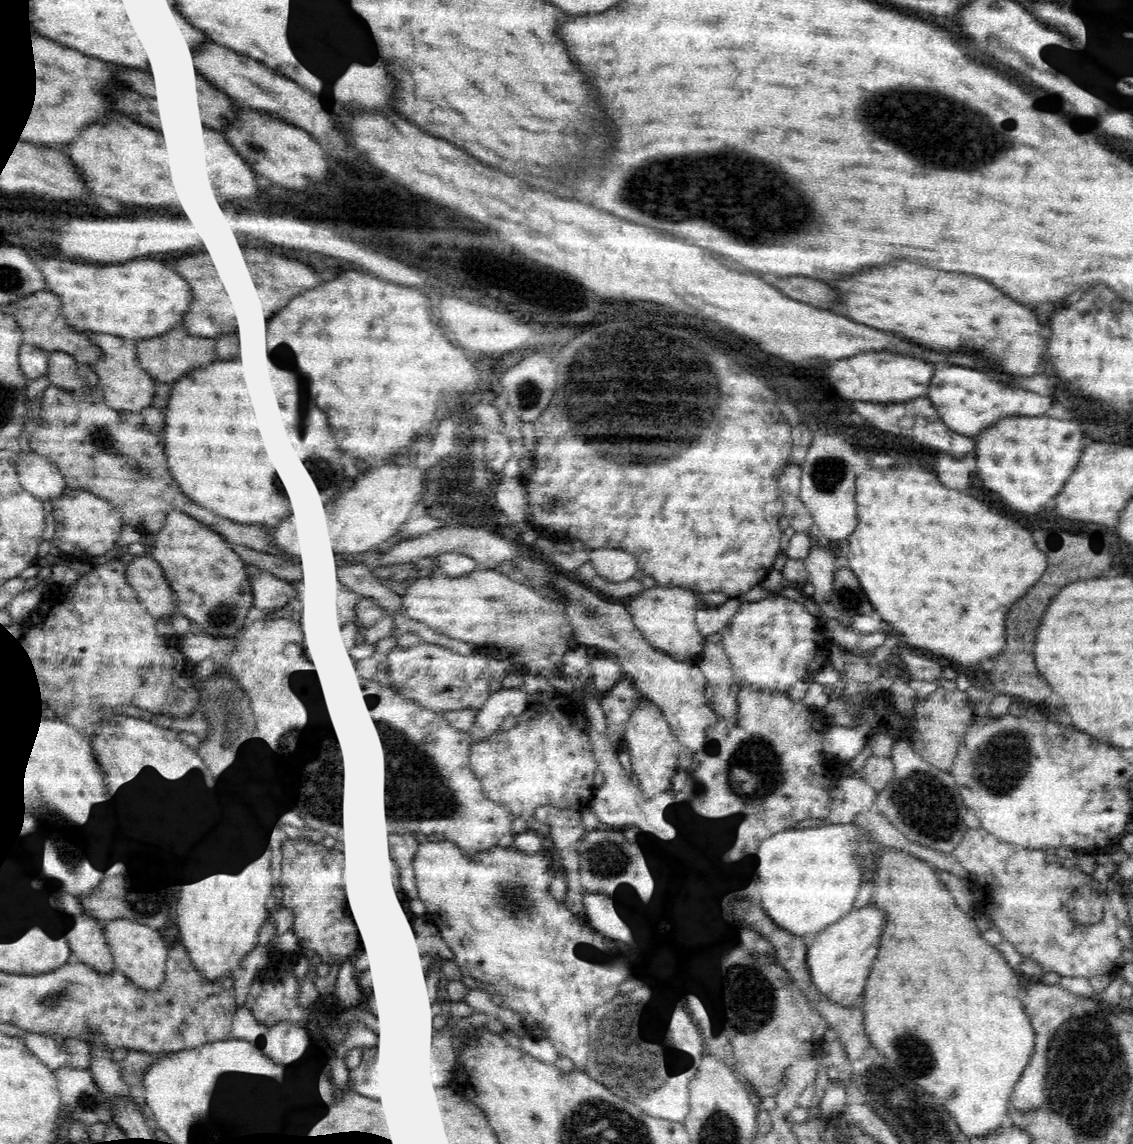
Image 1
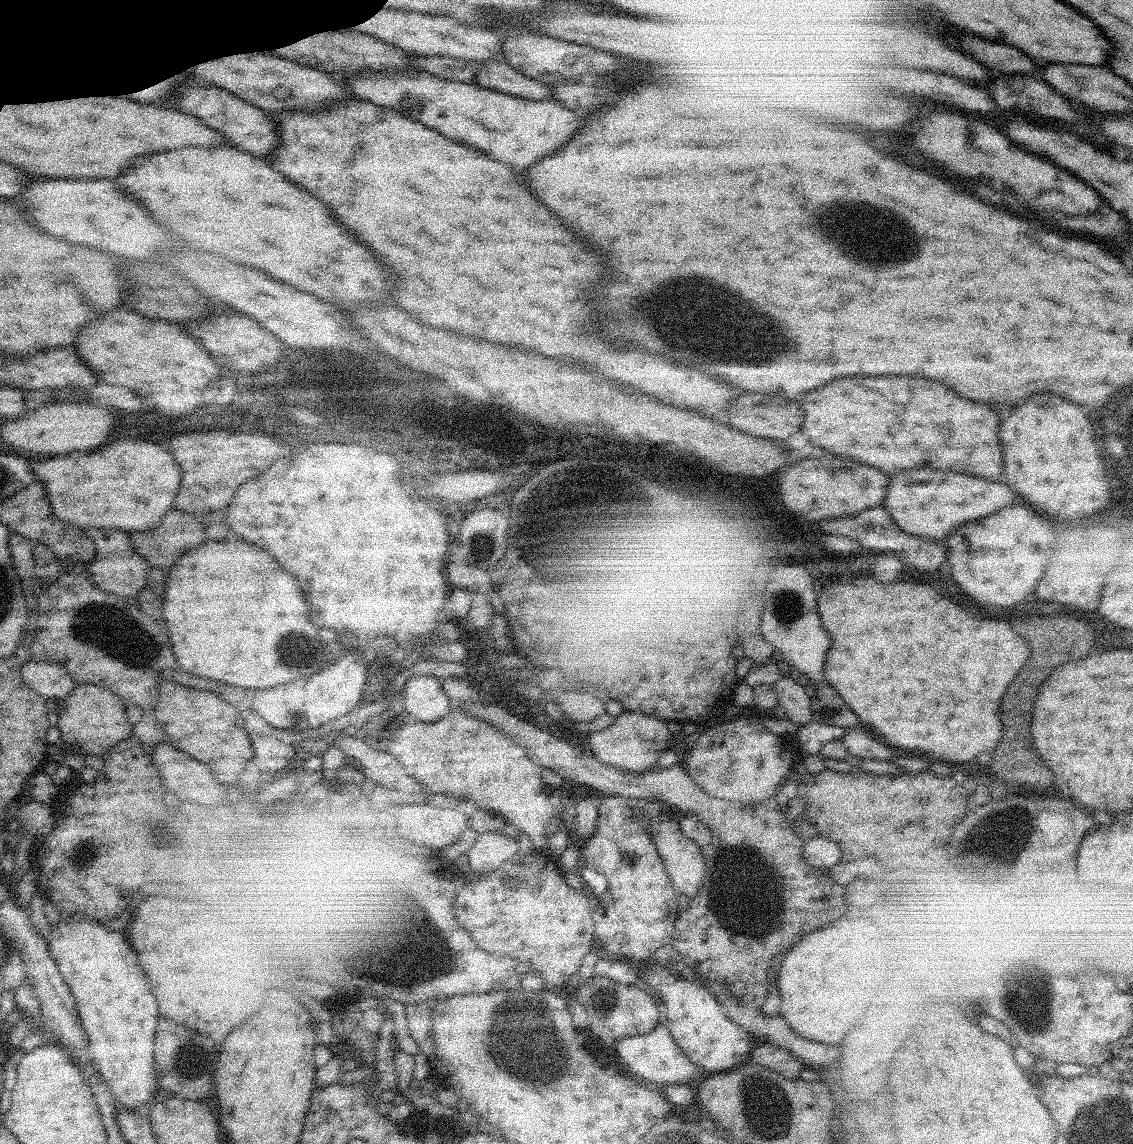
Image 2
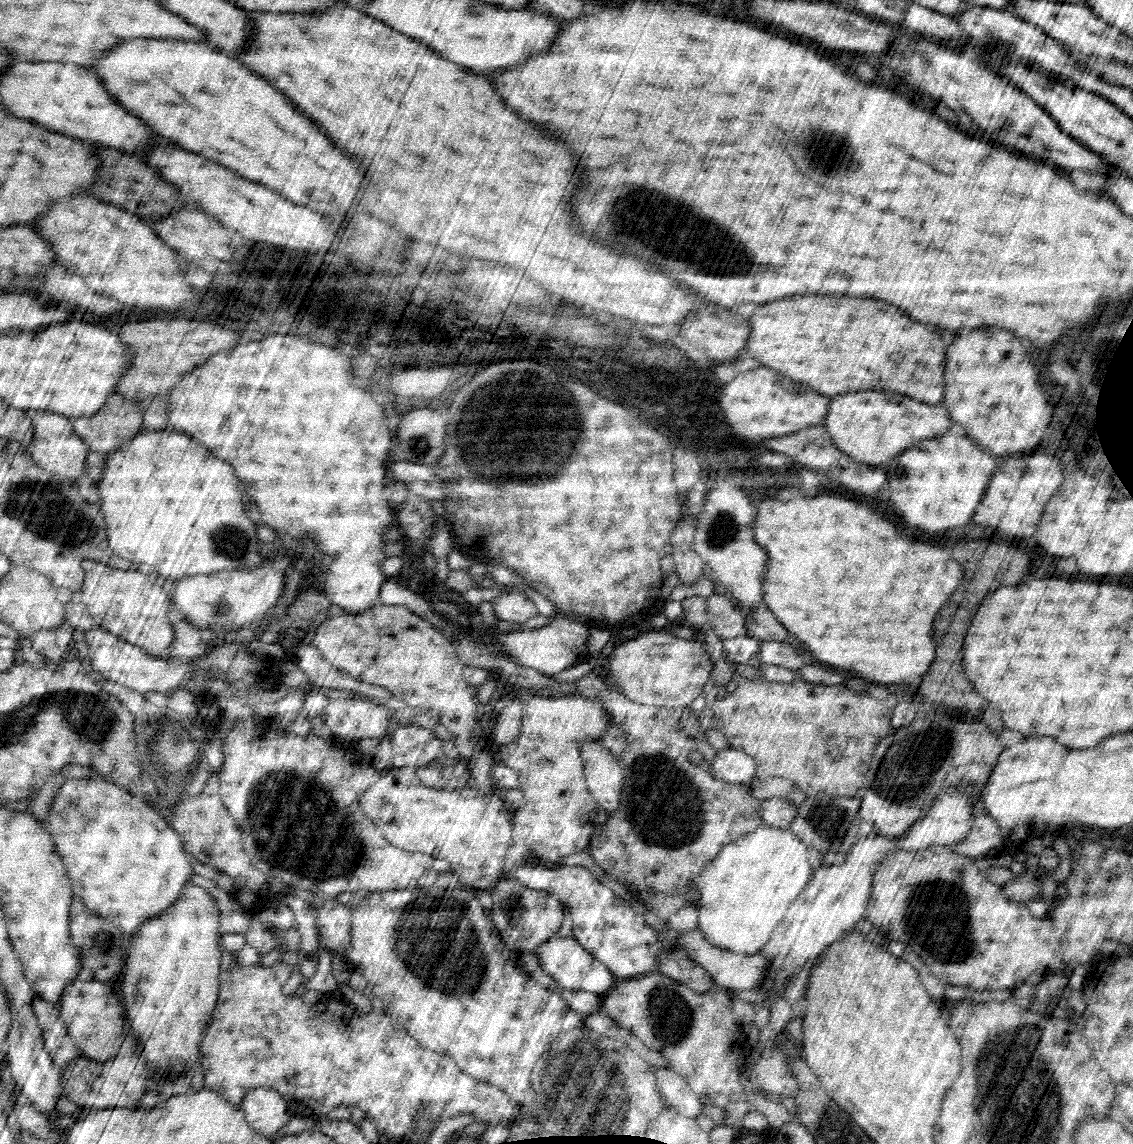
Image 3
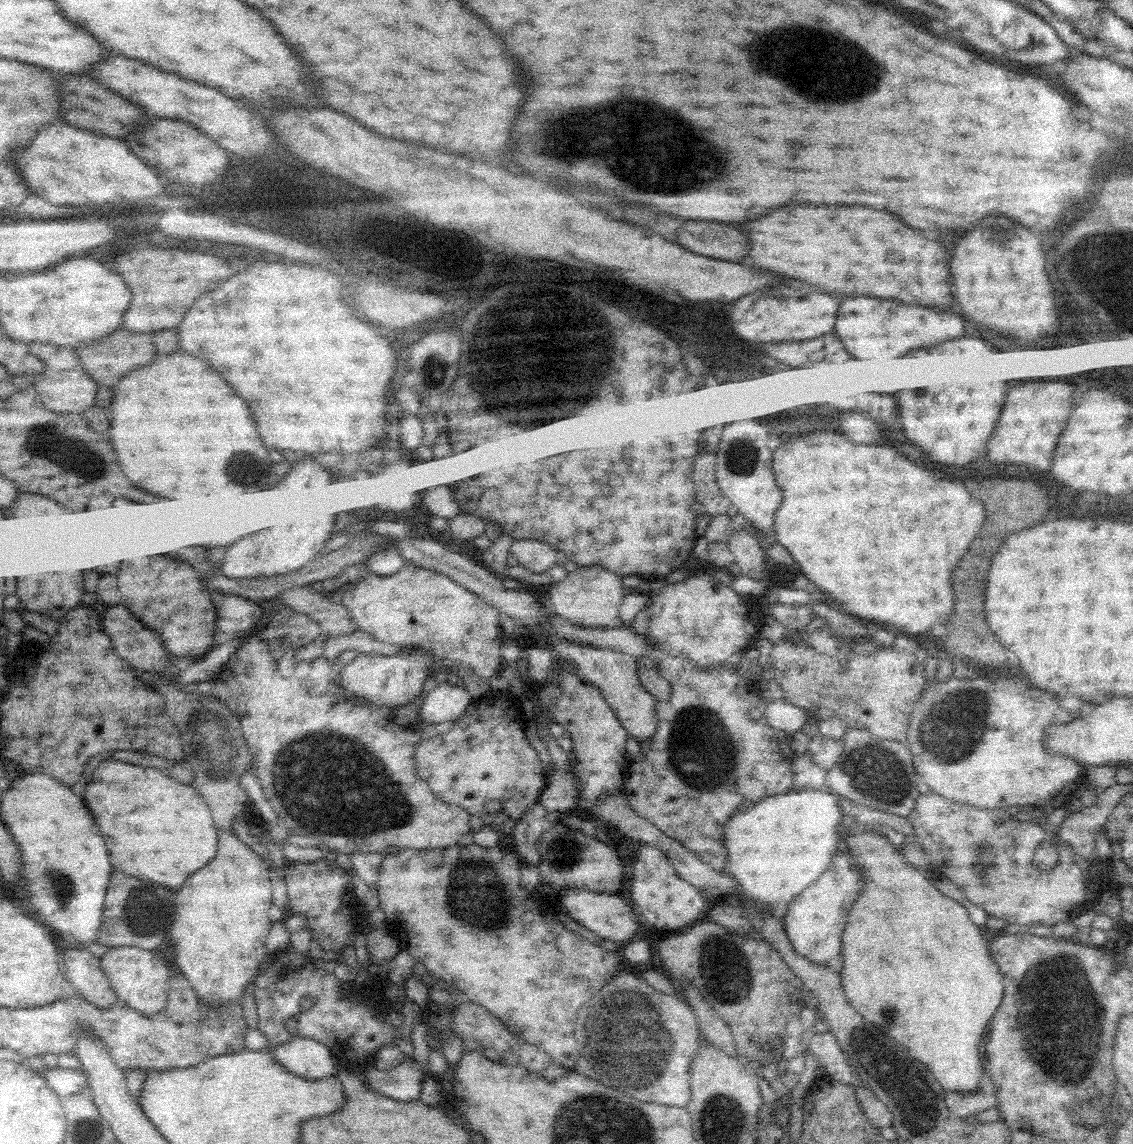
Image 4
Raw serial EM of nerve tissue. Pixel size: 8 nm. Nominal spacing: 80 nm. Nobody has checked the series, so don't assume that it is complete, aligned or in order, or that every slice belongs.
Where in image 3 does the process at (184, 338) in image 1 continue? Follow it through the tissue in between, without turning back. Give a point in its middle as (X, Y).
(114, 425)

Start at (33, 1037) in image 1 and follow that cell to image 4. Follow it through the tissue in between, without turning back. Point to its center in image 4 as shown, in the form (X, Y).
(65, 1081)

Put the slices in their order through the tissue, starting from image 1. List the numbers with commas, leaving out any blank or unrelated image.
1, 4, 2, 3

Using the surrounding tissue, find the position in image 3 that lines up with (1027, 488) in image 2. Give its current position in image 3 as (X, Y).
(963, 409)

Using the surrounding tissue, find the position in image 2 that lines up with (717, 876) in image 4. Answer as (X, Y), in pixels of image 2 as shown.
(761, 1015)

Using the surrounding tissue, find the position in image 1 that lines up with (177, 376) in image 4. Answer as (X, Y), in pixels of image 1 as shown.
(238, 388)

